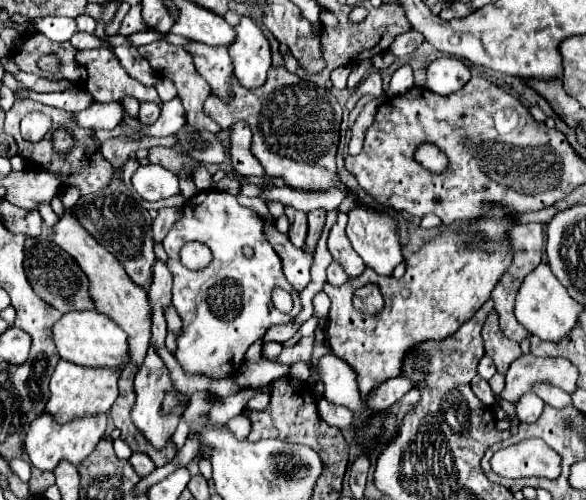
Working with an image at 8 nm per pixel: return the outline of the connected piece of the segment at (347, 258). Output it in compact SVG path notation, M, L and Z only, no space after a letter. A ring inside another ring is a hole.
M338 213L338 219L332 225L330 235L328 235L328 249L330 249L332 257L338 263L342 263L342 267L348 273L348 277L356 277L356 275L360 275L364 271L366 265L362 263L362 259L358 259L358 255L350 247L350 241L346 239L346 233L344 233L346 221L348 221L346 213Z

